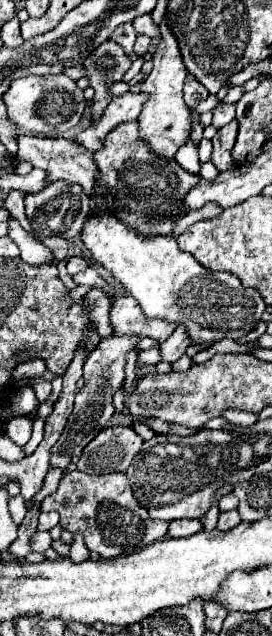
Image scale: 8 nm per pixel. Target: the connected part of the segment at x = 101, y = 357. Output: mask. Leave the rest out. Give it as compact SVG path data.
M115 335L111 339L103 339L99 343L99 347L89 355L89 359L85 361L85 367L83 367L85 385L83 385L83 389L75 397L73 413L67 419L67 425L65 425L59 441L51 447L49 467L57 467L57 469L65 471L67 465L71 463L73 455L81 455L81 451L85 449L85 445L89 441L93 441L95 435L101 429L105 429L105 423L115 413L115 409L111 405L111 399L113 399L115 391L121 387L121 383L125 379L125 373L123 373L125 355L135 349L135 343L137 343L137 335L133 335L133 337L131 335L121 335L121 337Z

